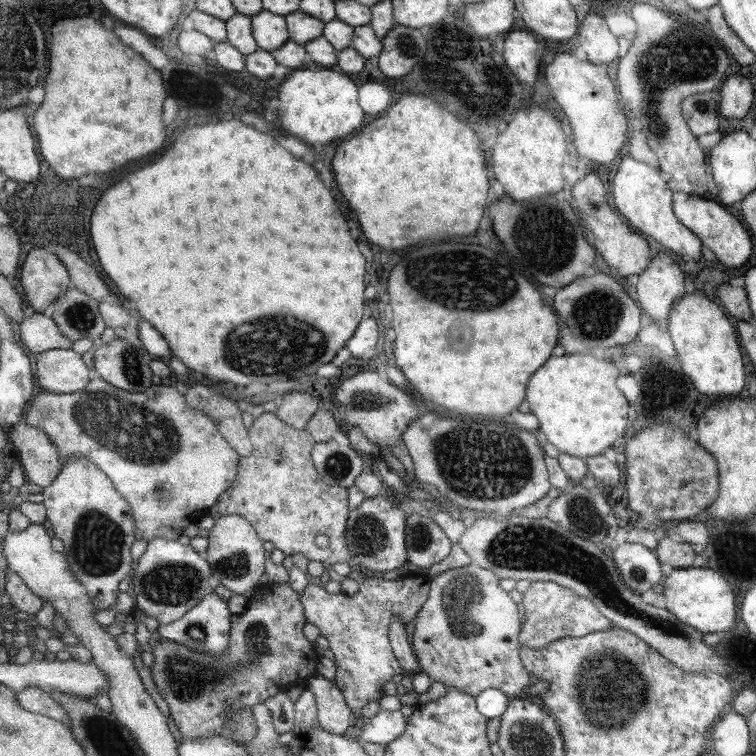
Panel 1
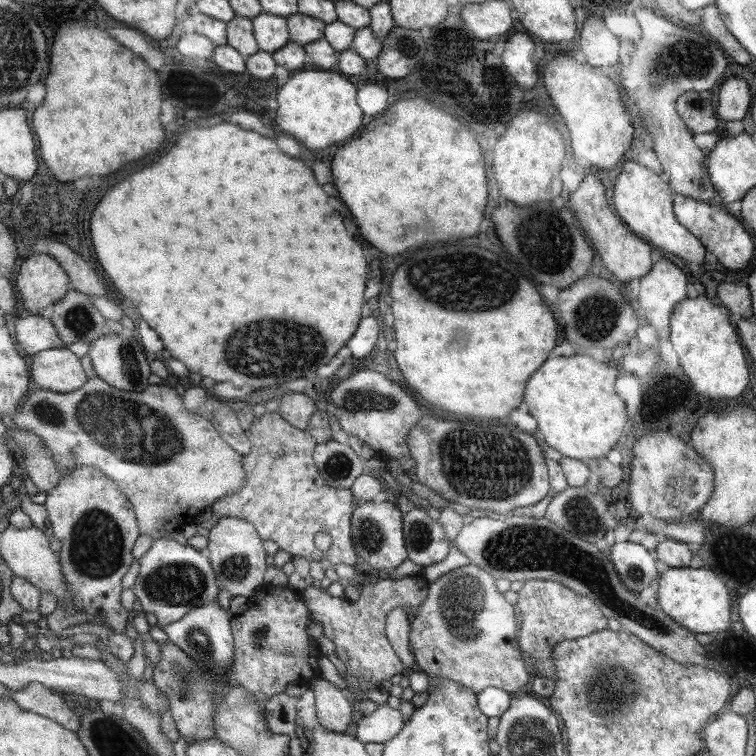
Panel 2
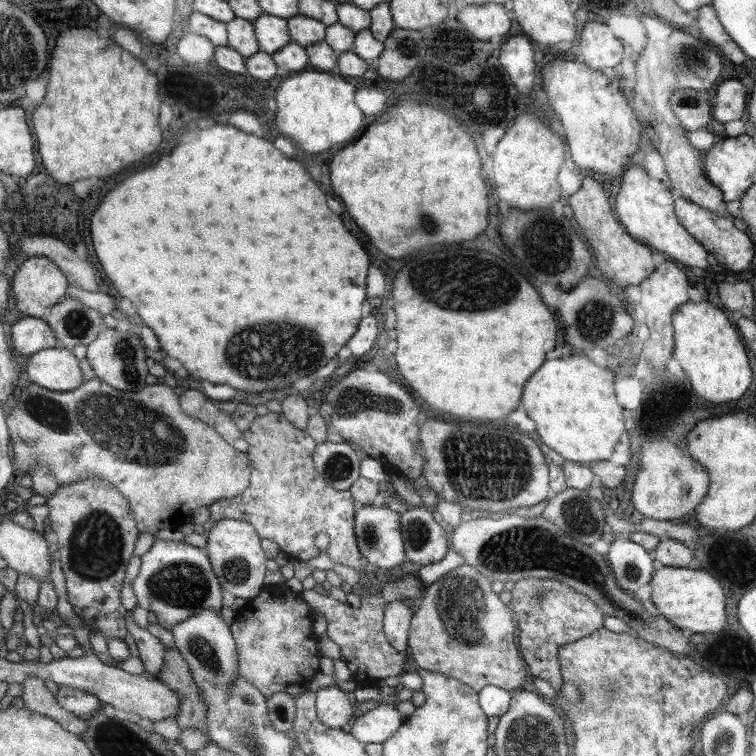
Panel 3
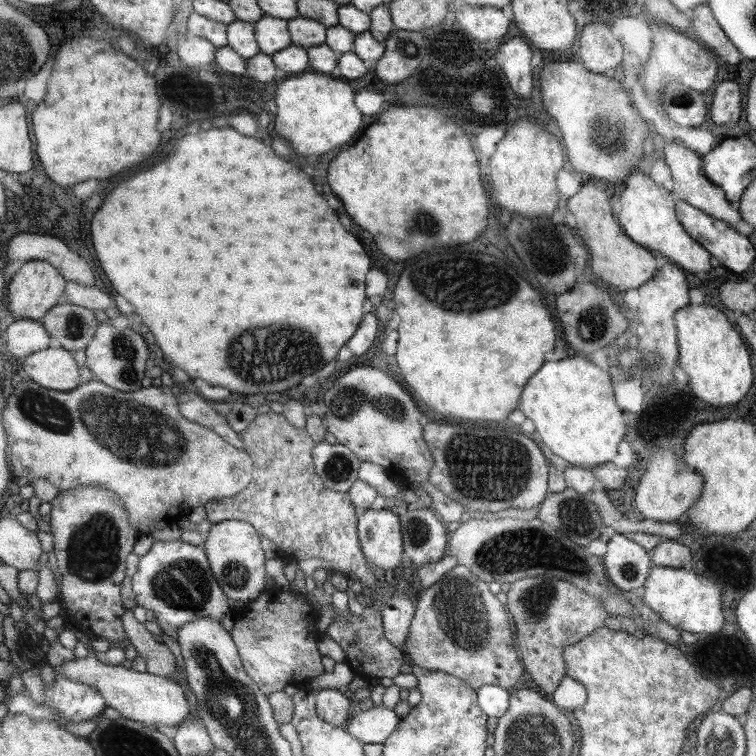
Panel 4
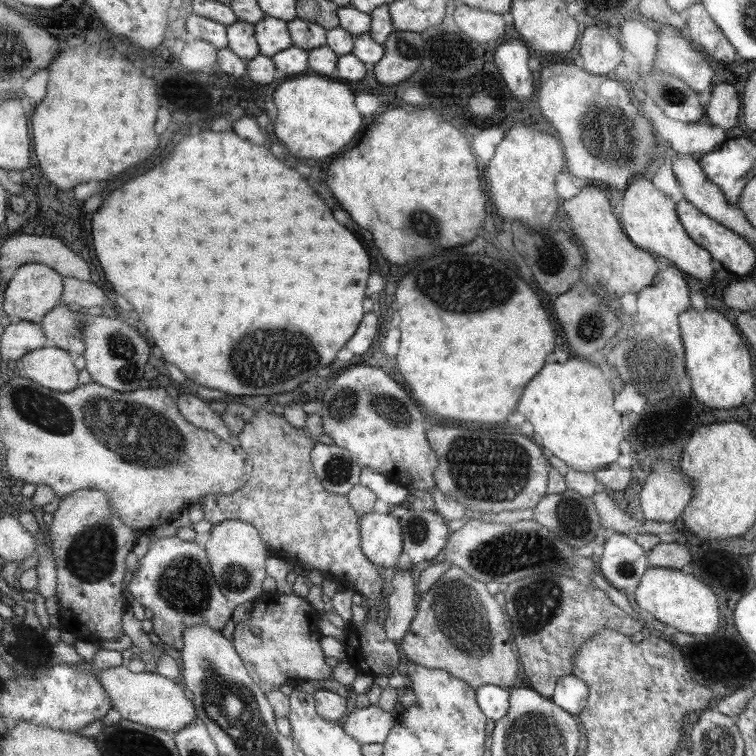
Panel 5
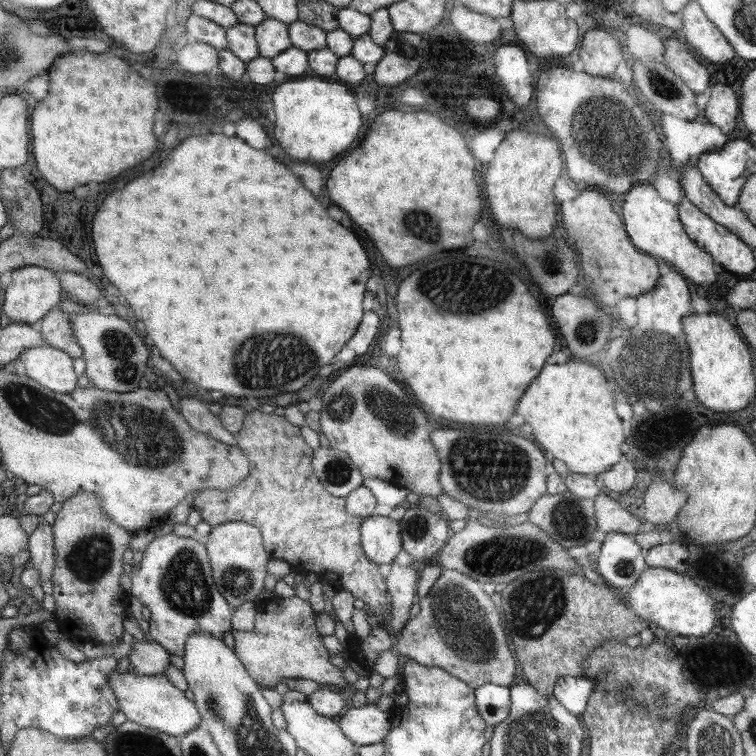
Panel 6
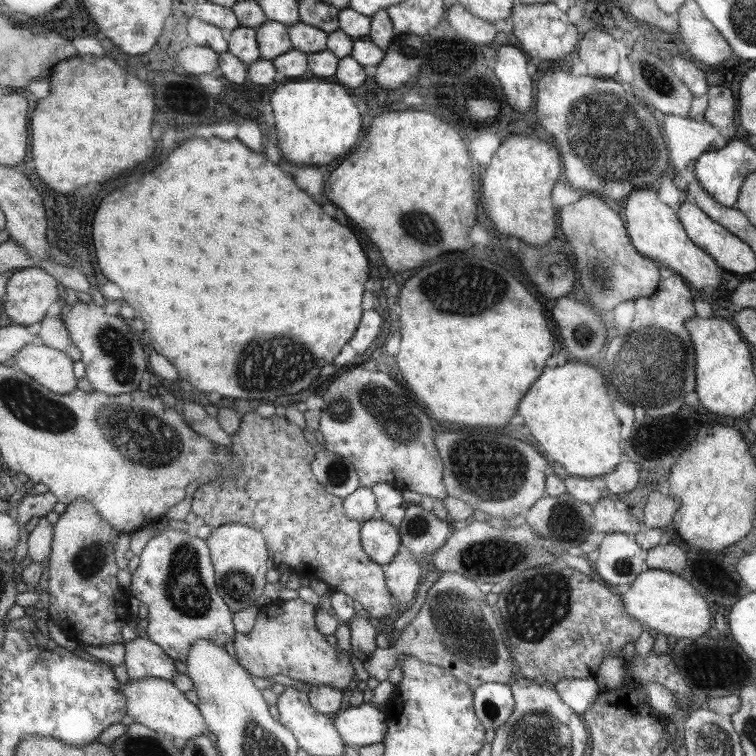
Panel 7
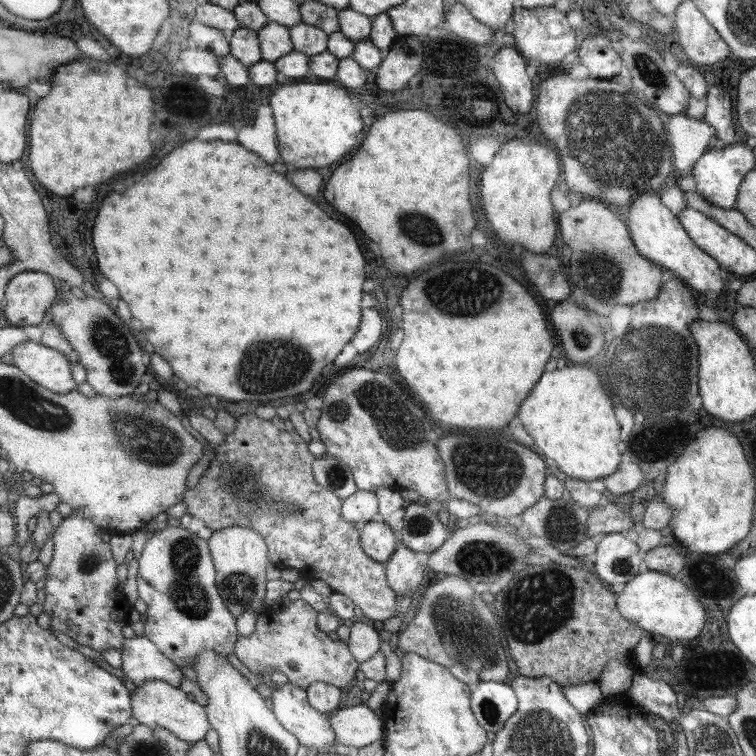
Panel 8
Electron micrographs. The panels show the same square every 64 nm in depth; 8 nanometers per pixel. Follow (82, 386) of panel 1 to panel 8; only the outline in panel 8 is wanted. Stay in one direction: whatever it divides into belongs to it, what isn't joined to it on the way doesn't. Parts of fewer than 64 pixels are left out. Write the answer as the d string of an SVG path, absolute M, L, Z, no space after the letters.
M30 340L18 346L12 354L15 365L42 386L64 395L78 390L75 364L66 353Z

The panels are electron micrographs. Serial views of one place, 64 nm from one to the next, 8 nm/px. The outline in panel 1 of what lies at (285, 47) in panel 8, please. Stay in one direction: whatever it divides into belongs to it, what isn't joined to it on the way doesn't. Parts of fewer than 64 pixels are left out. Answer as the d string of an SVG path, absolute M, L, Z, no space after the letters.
M262 10L251 17L251 21L253 37L260 49L272 52L289 39L284 15Z

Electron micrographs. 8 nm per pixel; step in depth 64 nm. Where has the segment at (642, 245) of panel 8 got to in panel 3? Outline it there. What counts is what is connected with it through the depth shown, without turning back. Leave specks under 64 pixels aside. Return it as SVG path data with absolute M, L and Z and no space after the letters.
M630 165L622 174L620 190L615 199L616 212L620 213L620 221L637 241L652 245L652 248L666 252L681 264L686 266L698 266L706 268L708 252L684 228L674 214L674 200L672 192L666 188L666 184L656 177L652 177L644 167Z

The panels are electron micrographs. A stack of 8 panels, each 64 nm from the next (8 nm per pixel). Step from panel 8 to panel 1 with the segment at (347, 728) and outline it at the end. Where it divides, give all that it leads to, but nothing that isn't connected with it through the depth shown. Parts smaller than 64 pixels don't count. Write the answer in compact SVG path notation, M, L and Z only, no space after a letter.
M380 709L371 719L364 719L364 727L360 741L387 746L393 740L399 739L410 723L409 717L404 717L401 711L386 711Z

